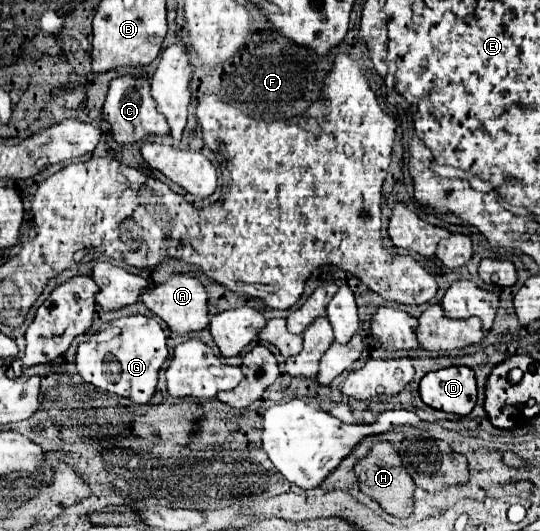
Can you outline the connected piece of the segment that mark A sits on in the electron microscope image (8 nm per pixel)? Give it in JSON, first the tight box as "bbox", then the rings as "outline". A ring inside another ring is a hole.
{"bbox":[141,272,209,334],"outline":[[[191,272],[171,274],[163,284],[159,284],[155,288],[147,288],[143,292],[141,300],[153,314],[157,314],[177,334],[189,334],[195,330],[203,330],[209,324],[207,290],[201,284],[199,274],[191,274]]]}

